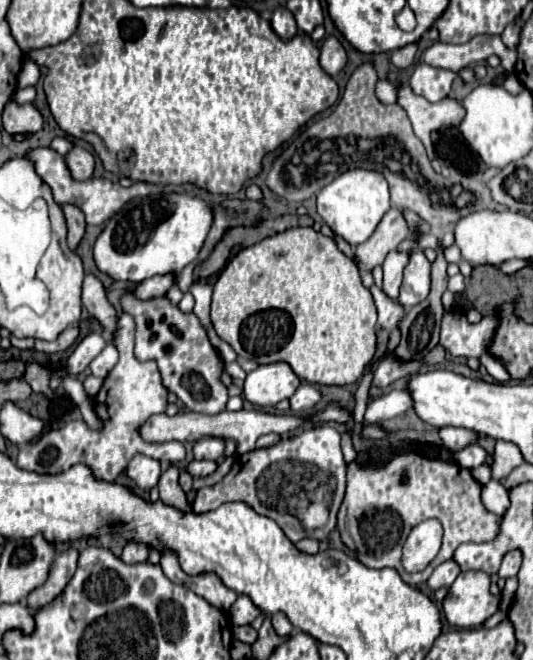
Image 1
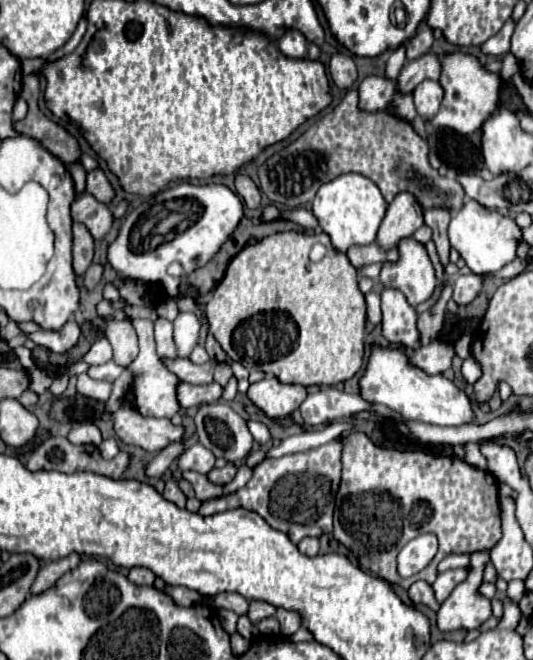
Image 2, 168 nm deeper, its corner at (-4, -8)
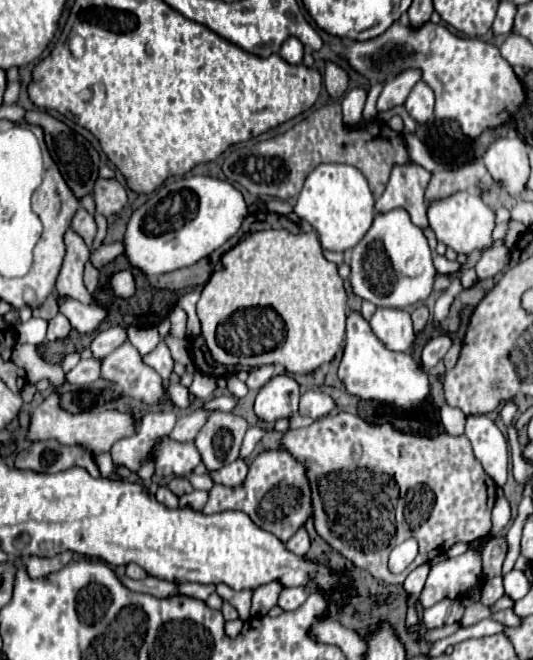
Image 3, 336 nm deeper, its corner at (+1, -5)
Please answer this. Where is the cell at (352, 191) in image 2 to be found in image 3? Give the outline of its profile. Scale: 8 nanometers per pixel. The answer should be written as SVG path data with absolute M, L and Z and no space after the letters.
M319 165L307 175L293 211L315 229L325 249L343 253L353 249L363 239L365 231L369 231L375 217L373 205L375 201L367 179L359 169L351 165Z

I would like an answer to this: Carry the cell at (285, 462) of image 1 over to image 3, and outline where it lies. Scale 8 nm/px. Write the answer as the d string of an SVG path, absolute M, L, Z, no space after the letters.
M285 449L263 451L249 465L249 475L241 487L215 485L209 491L209 501L203 513L221 513L227 509L247 513L257 527L273 533L285 543L311 517L311 491L305 477L305 467Z

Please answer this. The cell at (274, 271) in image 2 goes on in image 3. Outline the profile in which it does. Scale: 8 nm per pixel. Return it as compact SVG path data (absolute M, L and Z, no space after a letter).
M269 229L247 235L233 249L229 249L221 257L221 269L217 269L211 279L205 283L201 291L201 299L197 303L197 315L201 321L201 335L217 363L223 365L243 365L243 367L261 367L261 365L283 365L289 373L313 373L321 363L331 361L343 345L345 339L345 317L347 317L347 293L343 287L343 279L337 273L337 265L329 263L321 253L321 243L315 233L299 233L293 235L285 229Z

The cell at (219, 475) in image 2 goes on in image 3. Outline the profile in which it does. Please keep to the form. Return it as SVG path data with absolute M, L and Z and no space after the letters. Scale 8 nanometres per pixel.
M237 459L229 467L223 467L211 473L215 483L227 485L227 487L239 487L245 481L245 475L247 475L247 463L243 459Z

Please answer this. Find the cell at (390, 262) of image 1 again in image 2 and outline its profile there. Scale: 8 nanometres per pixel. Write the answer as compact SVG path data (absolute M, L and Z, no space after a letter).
M382 290L382 334L408 350L418 348L416 312L400 290Z

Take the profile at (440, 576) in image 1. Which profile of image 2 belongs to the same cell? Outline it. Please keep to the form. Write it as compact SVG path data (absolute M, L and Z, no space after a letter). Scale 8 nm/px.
M458 568L458 570L448 570L448 572L442 572L442 574L438 574L438 578L436 578L436 582L434 582L434 594L436 594L436 600L442 604L448 596L450 596L450 592L462 582L466 578L466 570L462 570L462 568Z

